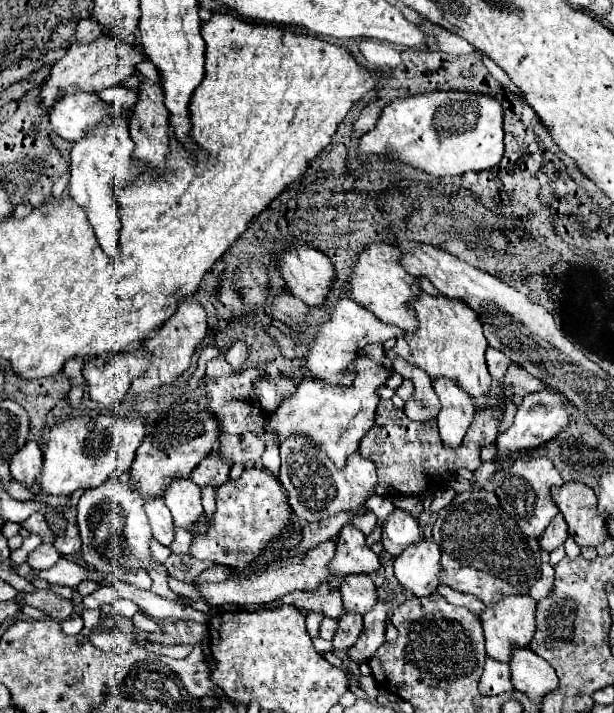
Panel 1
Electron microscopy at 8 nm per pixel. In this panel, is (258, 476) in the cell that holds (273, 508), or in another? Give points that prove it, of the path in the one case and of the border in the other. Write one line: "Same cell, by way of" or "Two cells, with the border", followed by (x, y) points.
Same cell, by way of (275, 502)

